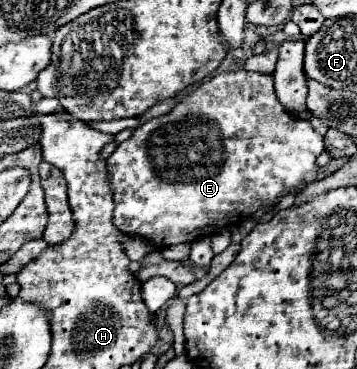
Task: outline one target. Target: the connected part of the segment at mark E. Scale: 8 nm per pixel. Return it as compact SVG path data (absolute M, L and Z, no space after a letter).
M227 71L227 73L219 73L211 79L205 79L191 95L187 95L171 113L163 115L163 117L155 117L143 125L139 125L133 135L123 141L121 145L117 145L117 149L113 151L113 155L105 161L109 167L109 185L113 187L113 203L115 203L115 211L113 211L113 225L125 233L125 235L133 235L133 237L141 237L149 243L153 243L157 249L163 247L171 247L171 245L179 245L179 243L191 243L195 239L213 235L217 227L221 227L221 221L239 221L243 217L253 215L255 211L259 211L261 207L267 205L275 205L279 203L281 197L285 197L287 189L299 191L305 185L313 183L317 179L317 175L321 173L321 167L317 167L317 157L323 153L323 137L317 135L313 131L313 127L303 121L303 119L295 119L293 115L289 115L285 111L285 107L281 107L275 89L273 89L273 75L263 75L263 73L249 73L249 71Z

